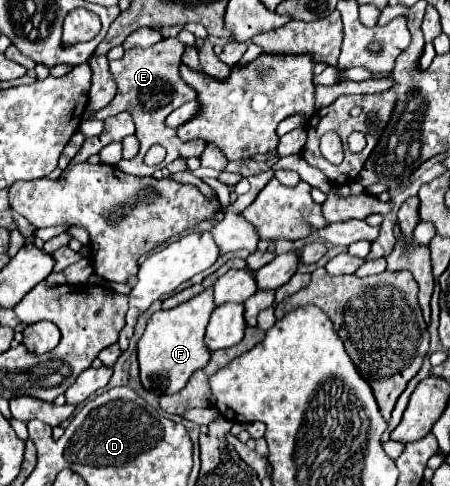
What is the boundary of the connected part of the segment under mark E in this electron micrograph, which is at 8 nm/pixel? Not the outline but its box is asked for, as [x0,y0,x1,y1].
[94,38,206,176]

